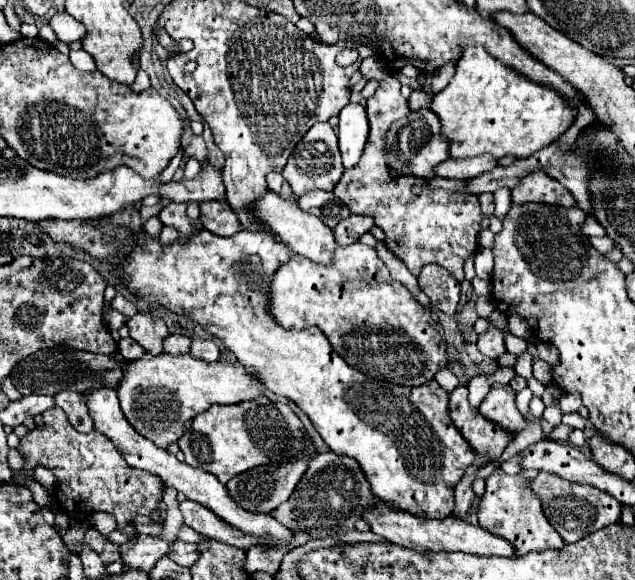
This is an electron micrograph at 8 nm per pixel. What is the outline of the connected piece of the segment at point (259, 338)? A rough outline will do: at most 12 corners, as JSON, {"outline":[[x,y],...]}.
{"outline":[[42,221],[200,323],[360,463],[378,499],[452,513],[474,451],[448,393],[374,381],[266,309],[264,229],[132,245]]}

